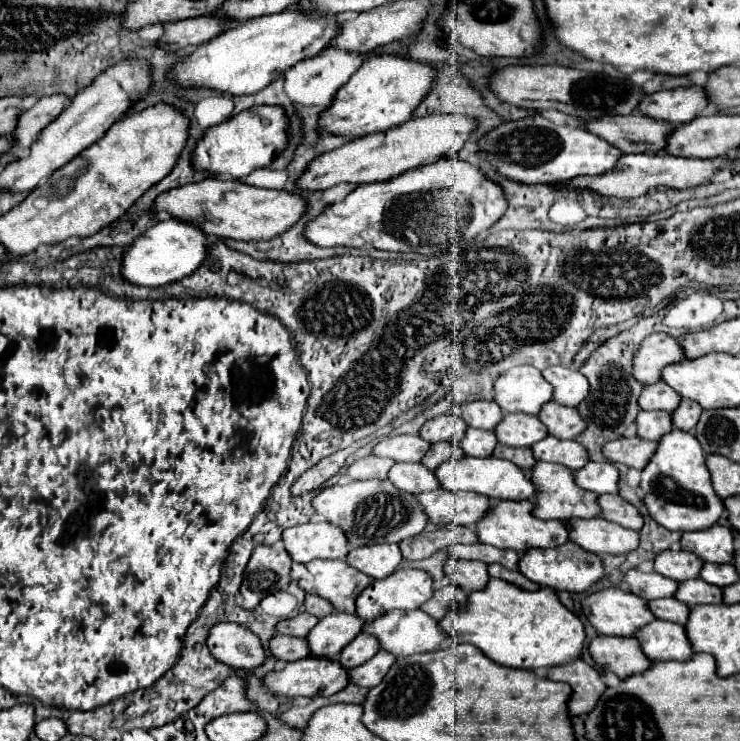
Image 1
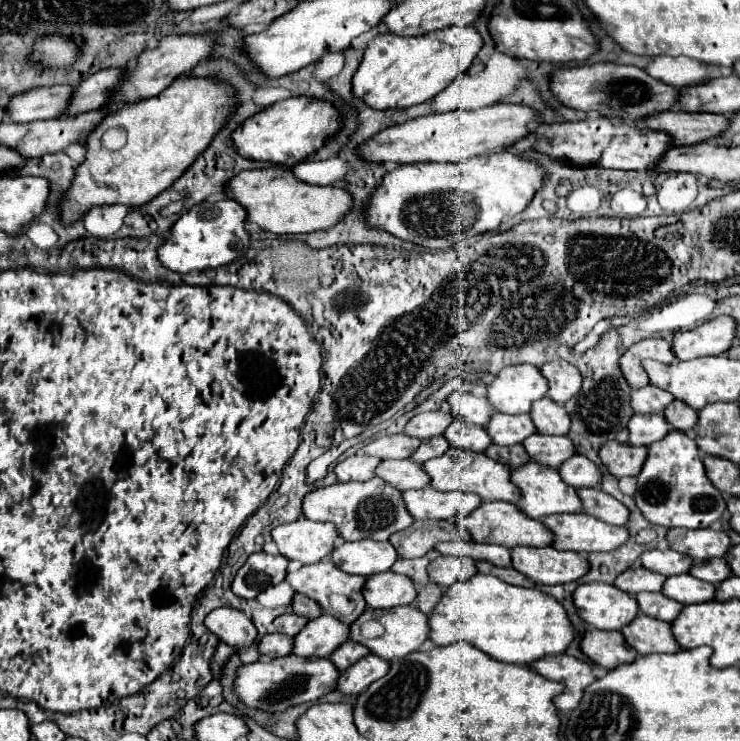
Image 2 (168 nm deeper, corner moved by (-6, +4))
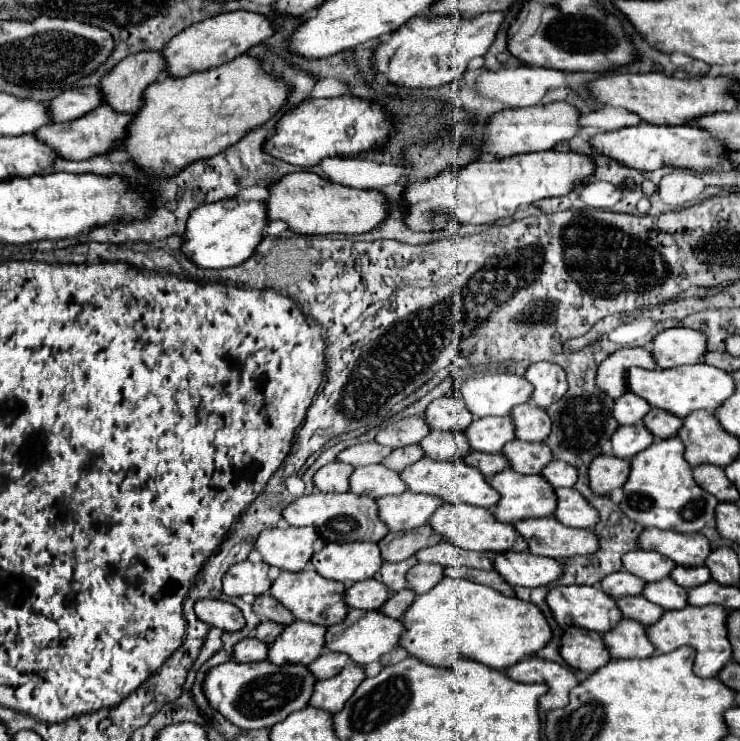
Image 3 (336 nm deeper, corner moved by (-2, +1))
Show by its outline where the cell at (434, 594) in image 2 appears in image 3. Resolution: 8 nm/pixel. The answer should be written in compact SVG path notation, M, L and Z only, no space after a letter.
M403 588L403 590L391 594L389 600L379 608L379 612L389 618L399 618L399 614L403 614L403 610L407 610L407 606L413 602L413 598L415 598L415 594L407 588Z

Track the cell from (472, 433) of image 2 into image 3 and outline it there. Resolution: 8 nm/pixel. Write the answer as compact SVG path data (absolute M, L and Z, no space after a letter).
M429 432L419 442L423 454L431 460L453 460L457 456L457 448L463 446L463 454L469 452L467 440L459 432Z

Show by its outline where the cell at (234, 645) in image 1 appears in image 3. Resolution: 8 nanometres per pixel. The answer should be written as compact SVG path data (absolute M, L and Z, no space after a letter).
M201 598L195 602L195 614L209 626L221 628L225 632L237 632L245 626L245 618L241 610L223 600L211 600L211 598Z

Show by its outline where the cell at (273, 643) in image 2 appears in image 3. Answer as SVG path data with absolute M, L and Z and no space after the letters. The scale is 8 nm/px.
M243 638L233 646L231 658L237 662L255 662L255 660L267 660L267 644L259 642L257 638Z

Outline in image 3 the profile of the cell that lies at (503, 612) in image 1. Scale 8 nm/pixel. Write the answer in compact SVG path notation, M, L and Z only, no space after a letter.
M449 576L429 592L415 596L413 604L403 612L401 622L405 632L399 638L399 648L421 662L441 668L451 668L465 656L489 668L505 670L535 654L551 640L551 628L535 604L507 598L489 586L471 580Z

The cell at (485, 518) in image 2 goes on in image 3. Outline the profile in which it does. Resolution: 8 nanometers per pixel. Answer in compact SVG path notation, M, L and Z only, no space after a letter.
M471 504L439 506L429 518L429 526L445 540L449 540L451 544L463 550L475 550L475 552L523 552L525 550L525 542L519 538L519 534L515 534L515 528L511 524L503 524L489 510Z

